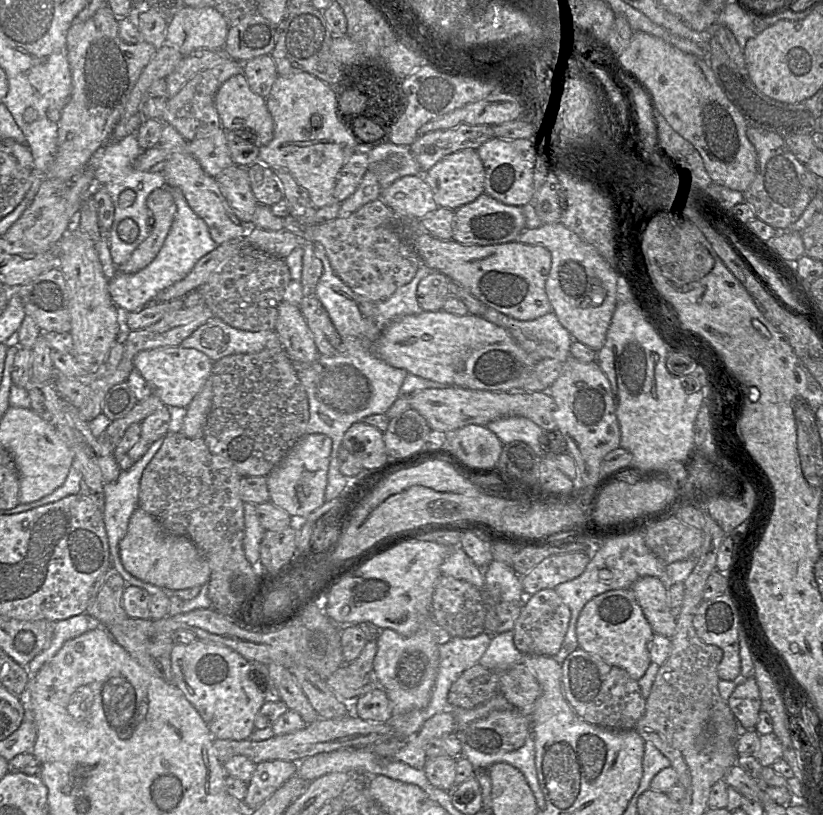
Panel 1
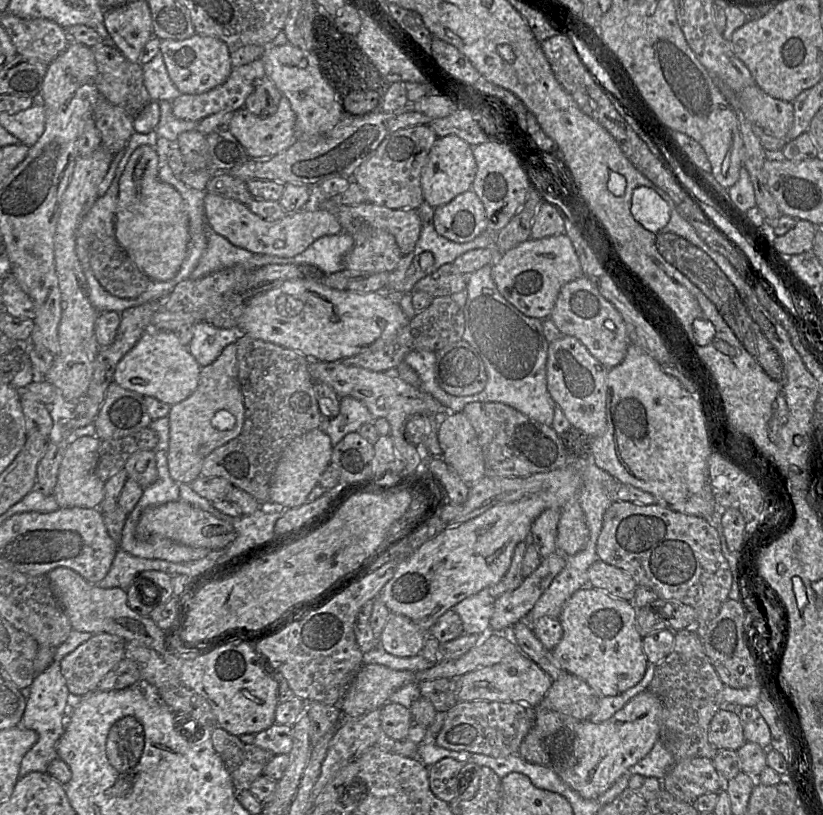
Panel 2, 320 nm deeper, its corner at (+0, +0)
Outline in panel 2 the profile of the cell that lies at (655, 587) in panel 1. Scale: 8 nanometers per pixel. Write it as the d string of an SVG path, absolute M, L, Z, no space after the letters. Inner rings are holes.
M597 560L588 570L588 579L588 586L601 589L613 597L633 603L638 585L632 576L624 570Z

